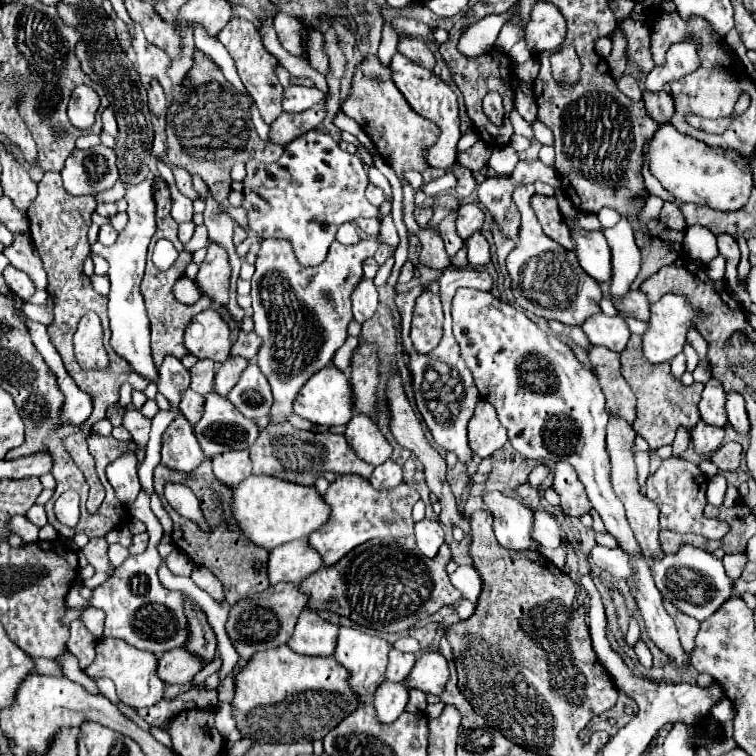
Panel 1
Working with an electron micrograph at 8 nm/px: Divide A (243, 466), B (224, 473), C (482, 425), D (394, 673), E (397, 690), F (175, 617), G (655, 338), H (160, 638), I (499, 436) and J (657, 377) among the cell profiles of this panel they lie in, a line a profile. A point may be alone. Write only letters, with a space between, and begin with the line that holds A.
A B
C I
D
E
F H
G
J

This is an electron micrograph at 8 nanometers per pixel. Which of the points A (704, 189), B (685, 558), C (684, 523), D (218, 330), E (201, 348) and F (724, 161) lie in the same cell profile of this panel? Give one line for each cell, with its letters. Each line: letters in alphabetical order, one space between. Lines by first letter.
A F
B
C
D E

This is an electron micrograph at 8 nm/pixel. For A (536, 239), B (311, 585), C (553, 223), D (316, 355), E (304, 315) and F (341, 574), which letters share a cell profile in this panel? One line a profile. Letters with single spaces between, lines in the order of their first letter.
A
B F
C
D E

